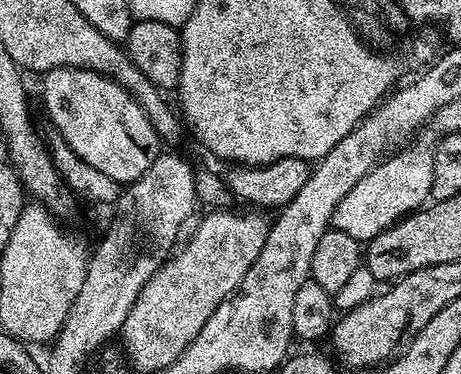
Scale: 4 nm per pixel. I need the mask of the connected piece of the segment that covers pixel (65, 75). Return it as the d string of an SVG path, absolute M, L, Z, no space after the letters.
M58 68L43 74L44 109L52 120L52 129L66 139L66 143L90 167L102 171L102 175L110 175L120 183L120 92L121 87L109 77L90 70Z

